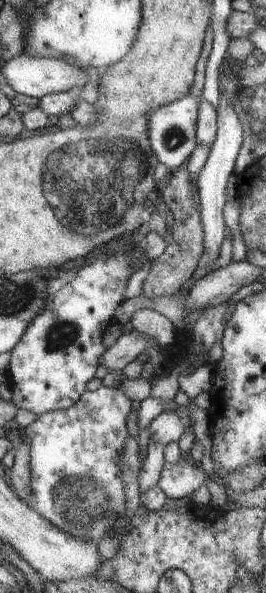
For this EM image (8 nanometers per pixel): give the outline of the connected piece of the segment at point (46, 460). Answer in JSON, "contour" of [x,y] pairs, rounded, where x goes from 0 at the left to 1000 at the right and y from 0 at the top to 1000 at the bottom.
{"contour":[[[429,653],[320,663],[229,693],[180,693],[79,727],[105,744],[113,818],[94,848],[211,892],[308,912],[398,906],[429,872],[466,862],[451,767],[481,735],[474,702],[492,675]]]}

